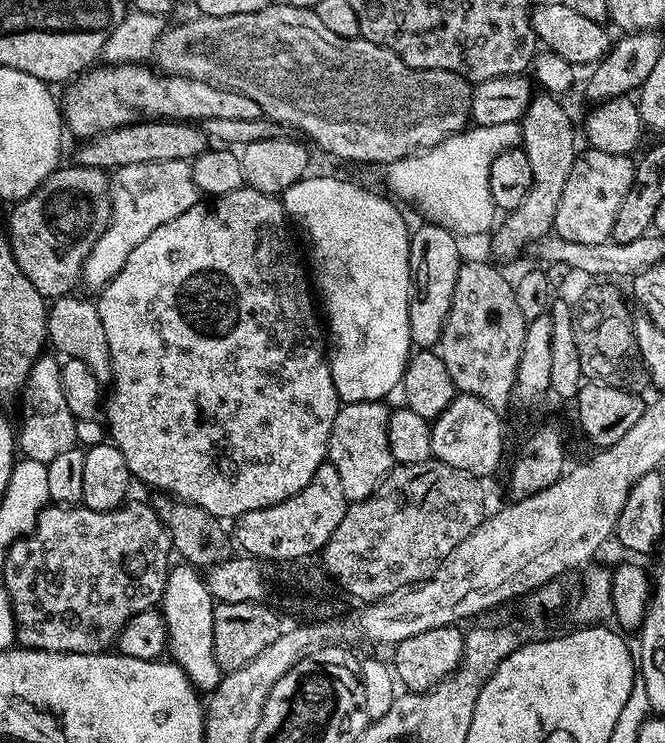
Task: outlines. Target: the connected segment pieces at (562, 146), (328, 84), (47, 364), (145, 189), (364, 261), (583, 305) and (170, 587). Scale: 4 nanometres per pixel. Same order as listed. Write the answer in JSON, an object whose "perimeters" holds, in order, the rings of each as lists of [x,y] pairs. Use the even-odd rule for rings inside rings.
{"perimeters":[[[[533,95],[523,120],[519,121],[522,147],[526,158],[530,158],[532,185],[522,206],[507,213],[503,217],[504,221],[501,224],[499,221],[491,233],[492,252],[497,256],[497,261],[514,259],[523,248],[528,248],[531,244],[532,247],[539,245],[555,229],[558,202],[562,198],[562,190],[565,189],[567,180],[570,179],[570,170],[574,170],[578,155],[577,125],[576,128],[572,125],[567,110],[559,102],[561,101],[555,95]]],[[[269,2],[262,10],[258,10],[254,14],[230,14],[229,16],[200,14],[197,17],[197,20],[188,20],[185,24],[174,25],[173,28],[172,25],[165,27],[150,55],[151,63],[161,73],[175,73],[175,75],[189,76],[195,80],[206,80],[209,84],[217,84],[219,88],[229,88],[235,92],[246,94],[246,98],[254,98],[254,102],[258,102],[261,113],[269,120],[275,120],[281,126],[288,128],[290,126],[297,128],[300,132],[305,132],[309,136],[307,139],[313,145],[316,143],[322,151],[329,152],[330,155],[337,156],[340,160],[353,160],[356,164],[387,166],[396,160],[412,156],[415,152],[425,152],[427,148],[438,146],[446,138],[450,138],[456,132],[462,132],[469,127],[472,88],[464,77],[450,70],[426,70],[425,68],[406,66],[406,62],[402,62],[402,58],[398,58],[398,54],[363,38],[355,40],[338,38],[338,34],[326,30],[326,26],[318,19],[318,14],[313,9],[299,8],[290,2],[284,2],[284,4]]],[[[42,354],[34,362],[34,366],[28,375],[28,381],[24,384],[22,401],[24,405],[20,408],[20,428],[18,424],[18,448],[25,457],[30,460],[37,460],[48,465],[58,454],[70,448],[77,447],[76,427],[78,421],[74,414],[70,414],[70,406],[66,406],[66,394],[62,390],[62,374],[60,373],[61,361],[55,360],[49,354]]],[[[186,160],[170,162],[138,162],[138,166],[122,166],[115,169],[110,176],[112,189],[112,221],[108,228],[94,242],[94,248],[84,263],[83,287],[99,290],[104,288],[126,266],[130,250],[138,242],[146,242],[158,226],[186,214],[190,206],[201,199],[202,194],[196,189],[192,165]]],[[[315,174],[294,182],[294,186],[282,194],[284,213],[297,229],[300,227],[304,231],[305,238],[312,243],[310,279],[330,333],[332,377],[341,404],[383,401],[388,398],[384,396],[401,387],[408,358],[414,348],[408,317],[412,282],[412,271],[408,265],[410,227],[404,221],[403,214],[391,204],[393,201],[385,196],[379,196],[360,184],[339,180],[336,176]]],[[[596,282],[593,288],[584,292],[584,297],[574,308],[574,342],[578,342],[578,358],[582,362],[582,374],[585,381],[598,384],[609,384],[627,392],[643,393],[643,388],[649,387],[648,371],[641,358],[636,341],[636,326],[634,312],[628,309],[624,296],[615,288],[612,282]]],[[[176,562],[169,567],[164,596],[159,607],[164,614],[168,631],[167,651],[171,659],[188,676],[188,681],[201,693],[211,693],[220,685],[221,670],[214,658],[214,610],[213,601],[205,577],[192,565]]]]}

